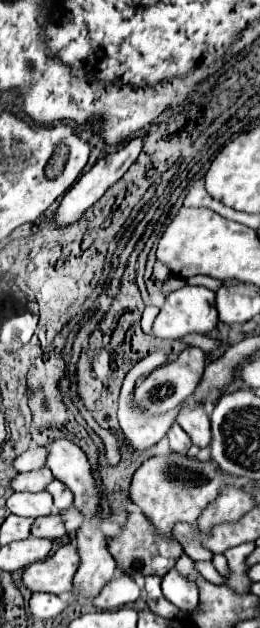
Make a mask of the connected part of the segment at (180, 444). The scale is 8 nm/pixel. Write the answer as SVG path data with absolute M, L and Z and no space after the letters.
M173 424L167 432L167 440L169 440L169 446L173 452L187 452L189 446L191 446L191 438L185 434L185 430L179 426L179 424Z

